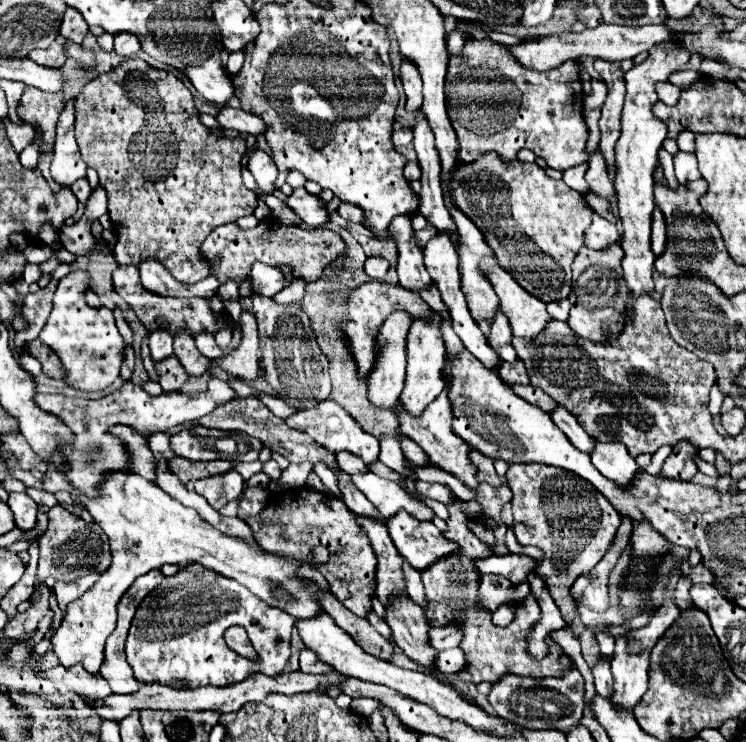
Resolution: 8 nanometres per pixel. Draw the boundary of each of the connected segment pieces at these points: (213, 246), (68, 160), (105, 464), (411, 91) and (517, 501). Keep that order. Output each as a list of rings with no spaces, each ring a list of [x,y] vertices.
[[[266,216],[252,230],[242,230],[238,224],[218,226],[200,246],[200,256],[210,264],[210,274],[214,274],[220,284],[234,280],[242,286],[244,280],[250,280],[250,270],[254,262],[264,262],[270,266],[290,266],[292,276],[304,282],[316,282],[322,276],[322,270],[338,260],[346,252],[344,240],[326,228],[302,230],[300,226],[286,226],[274,216]]]
[[[74,102],[66,104],[56,124],[56,146],[52,158],[52,180],[70,188],[76,180],[86,178],[86,164],[78,154],[78,144],[74,138]]]
[[[212,374],[208,378],[208,390],[202,394],[176,394],[176,392],[172,392],[172,394],[150,396],[144,388],[140,388],[132,382],[124,382],[120,390],[116,390],[116,392],[112,392],[100,400],[66,398],[62,394],[38,394],[38,396],[34,396],[34,402],[44,412],[60,418],[66,426],[70,426],[70,430],[74,434],[74,442],[62,444],[60,452],[54,454],[50,460],[56,466],[68,464],[68,468],[70,468],[66,472],[68,484],[74,490],[82,492],[84,496],[96,498],[98,496],[98,484],[102,482],[102,478],[106,474],[130,472],[130,454],[126,452],[126,446],[122,444],[122,440],[118,440],[116,436],[112,436],[108,432],[108,426],[124,424],[148,440],[156,432],[166,432],[168,428],[174,428],[174,426],[186,426],[192,420],[210,414],[216,406],[230,402],[230,398],[234,400],[232,388],[226,382],[222,382],[218,376]]]
[[[404,60],[400,66],[400,80],[406,92],[406,110],[410,112],[420,110],[422,108],[422,80],[418,76],[418,68],[414,68],[414,64]]]
[[[512,464],[506,478],[514,492],[512,530],[516,540],[522,546],[538,546],[544,552],[542,560],[536,562],[534,574],[546,582],[568,626],[578,614],[578,600],[572,598],[570,588],[576,578],[588,574],[608,552],[620,526],[620,514],[590,482],[558,466]]]

